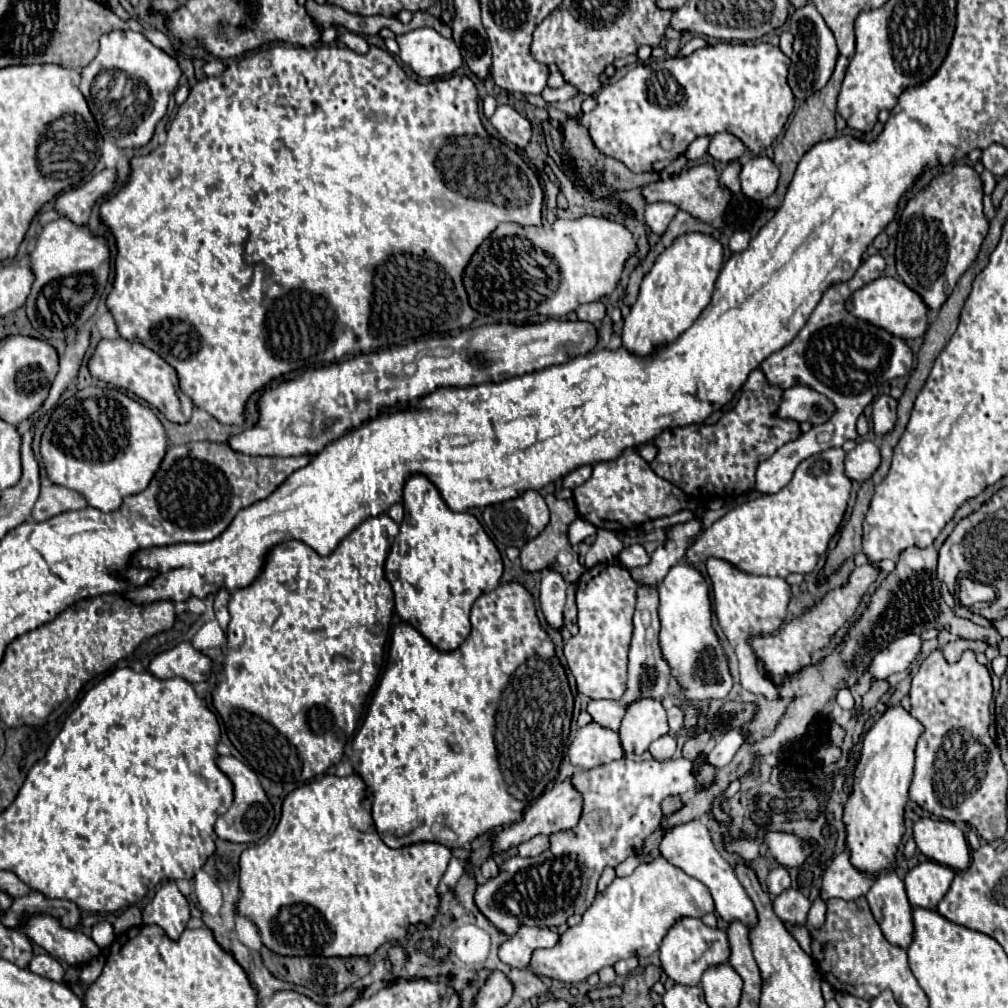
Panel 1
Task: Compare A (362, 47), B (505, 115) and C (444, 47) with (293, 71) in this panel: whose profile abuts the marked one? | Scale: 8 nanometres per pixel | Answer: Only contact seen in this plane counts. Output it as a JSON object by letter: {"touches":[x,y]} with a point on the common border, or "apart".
{"A":{"touches":[355,51]},"B":{"touches":[510,144]},"C":{"touches":[444,76]}}

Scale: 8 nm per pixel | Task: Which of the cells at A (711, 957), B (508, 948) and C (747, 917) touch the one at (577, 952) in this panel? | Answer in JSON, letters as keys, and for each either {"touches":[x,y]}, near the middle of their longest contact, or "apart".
{"A":{"touches":[672,927]},"B":{"touches":[542,948]},"C":{"touches":[691,876]}}

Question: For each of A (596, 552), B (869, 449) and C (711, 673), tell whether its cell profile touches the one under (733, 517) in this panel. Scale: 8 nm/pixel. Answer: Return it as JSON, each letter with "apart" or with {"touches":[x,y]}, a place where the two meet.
{"A":"apart","B":{"touches":[844,470]},"C":{"touches":[688,564]}}

